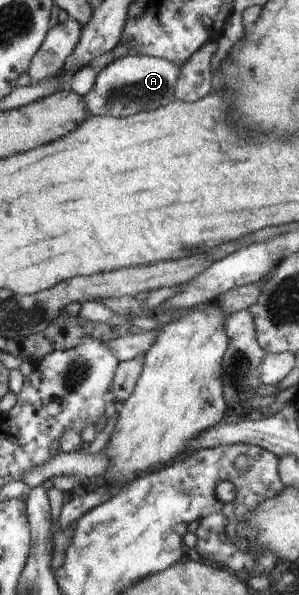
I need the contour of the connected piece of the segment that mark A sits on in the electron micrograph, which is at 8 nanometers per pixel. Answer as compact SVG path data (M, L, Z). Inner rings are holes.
M132 55L115 59L97 73L92 91L84 96L88 115L123 118L139 111L150 111L168 105L174 98L174 87L180 75L181 65L164 58L147 55Z

